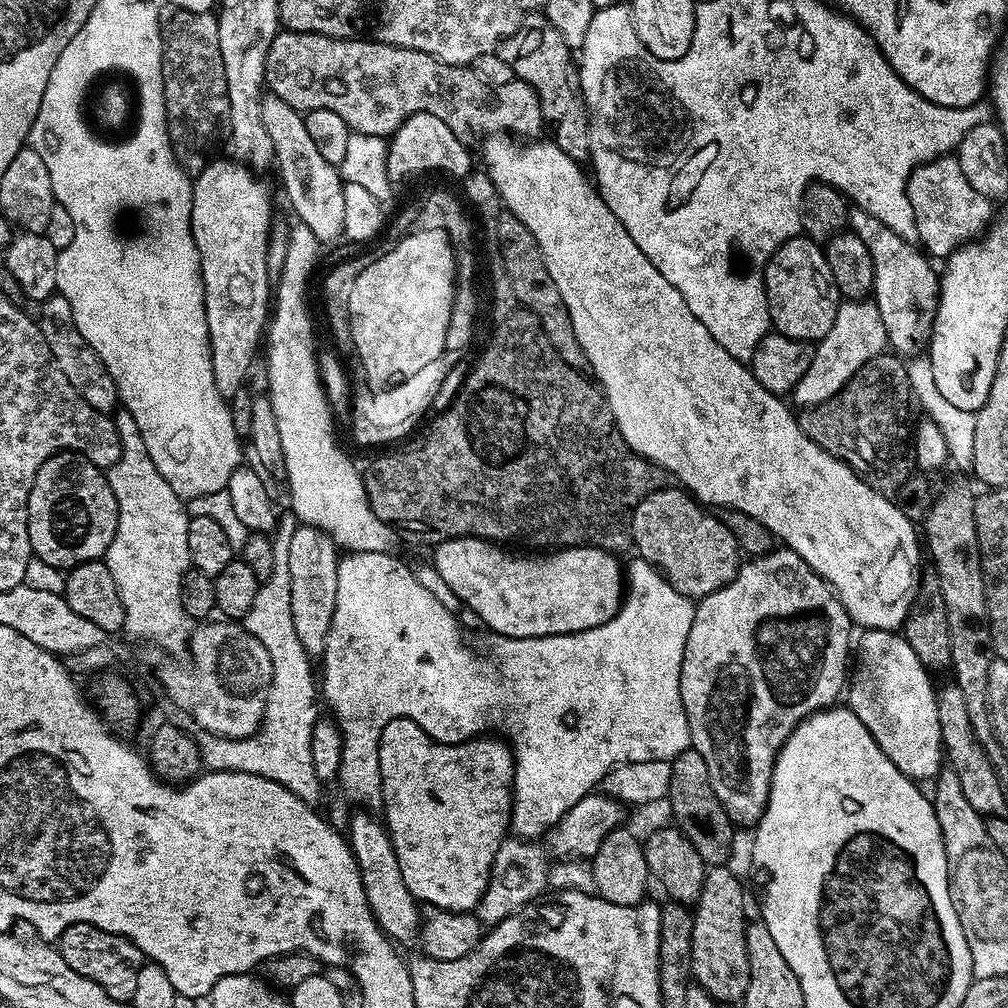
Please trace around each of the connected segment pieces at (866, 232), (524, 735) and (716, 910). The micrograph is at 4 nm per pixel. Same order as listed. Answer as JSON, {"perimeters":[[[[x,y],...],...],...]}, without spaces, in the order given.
{"perimeters":[[[[849,207],[848,228],[854,234],[858,234],[858,238],[862,238],[862,242],[866,245],[866,250],[870,250],[870,258],[874,262],[872,291],[874,303],[879,308],[882,322],[886,328],[887,347],[893,353],[904,358],[917,355],[918,350],[923,349],[929,343],[932,324],[936,320],[936,307],[940,302],[940,276],[932,269],[931,262],[933,263],[933,261],[919,247],[916,249],[908,241],[908,238],[905,238],[901,233],[890,230],[890,226],[886,222],[878,222],[877,216],[861,208]]],[[[350,552],[350,553],[347,553],[347,554],[344,554],[344,555],[341,555],[341,556],[340,556],[340,557],[339,557],[339,560],[338,560],[338,594],[337,594],[337,595],[336,595],[336,605],[335,605],[335,606],[334,606],[334,622],[330,622],[330,634],[329,634],[329,635],[328,635],[328,637],[327,637],[327,638],[326,638],[326,646],[325,646],[325,647],[324,647],[324,654],[323,654],[323,657],[322,657],[322,663],[324,663],[324,680],[323,680],[323,676],[322,676],[322,696],[323,696],[323,699],[324,699],[324,696],[325,696],[325,698],[326,698],[326,699],[328,699],[328,704],[329,704],[329,706],[330,706],[330,707],[332,707],[332,712],[330,712],[330,716],[331,716],[331,719],[333,719],[333,720],[335,720],[335,722],[336,722],[336,725],[338,725],[338,727],[339,727],[339,728],[340,728],[340,733],[341,733],[341,734],[342,734],[342,762],[341,762],[341,763],[340,763],[340,774],[339,774],[339,777],[338,777],[338,785],[339,785],[339,784],[340,784],[340,788],[341,788],[341,790],[342,790],[342,791],[344,791],[344,796],[345,796],[345,798],[346,798],[346,799],[348,799],[348,800],[349,800],[349,802],[350,802],[350,803],[352,803],[352,804],[360,804],[360,805],[356,805],[356,806],[359,806],[359,807],[360,807],[360,808],[361,808],[361,809],[364,809],[364,810],[380,810],[380,809],[383,809],[383,806],[384,806],[384,799],[383,799],[383,798],[382,798],[382,794],[381,794],[381,793],[380,793],[380,791],[381,791],[381,790],[382,790],[382,786],[383,786],[383,785],[384,785],[384,779],[383,779],[383,778],[382,778],[382,774],[381,774],[381,773],[380,773],[380,763],[379,763],[379,762],[378,762],[378,746],[379,746],[379,745],[380,745],[380,739],[381,739],[381,738],[382,738],[382,730],[386,730],[386,722],[390,722],[390,721],[391,721],[391,720],[413,720],[413,721],[414,721],[414,722],[418,722],[418,726],[422,726],[422,730],[426,730],[426,734],[427,734],[427,735],[428,735],[428,737],[429,737],[429,738],[431,738],[431,739],[432,739],[432,740],[436,740],[436,741],[438,741],[438,742],[439,742],[439,743],[440,743],[440,744],[462,744],[462,743],[464,743],[464,741],[466,741],[466,740],[475,740],[475,739],[477,739],[477,738],[480,738],[480,737],[483,737],[483,736],[484,736],[484,735],[485,735],[485,734],[492,734],[492,733],[496,733],[496,734],[499,734],[499,735],[500,735],[500,736],[501,736],[501,737],[503,737],[503,739],[504,739],[504,740],[505,740],[505,741],[507,741],[507,743],[508,743],[508,744],[509,744],[509,745],[510,745],[510,747],[511,747],[511,749],[512,749],[512,761],[513,761],[513,762],[515,762],[515,764],[516,764],[516,765],[515,765],[515,766],[514,766],[514,778],[513,778],[513,779],[512,779],[512,817],[511,817],[511,819],[510,819],[510,828],[511,828],[511,831],[512,831],[512,832],[513,832],[513,833],[515,833],[515,835],[516,835],[516,836],[517,836],[517,837],[520,837],[520,838],[523,838],[523,839],[525,839],[525,840],[530,840],[530,841],[535,841],[535,840],[536,840],[536,839],[537,839],[537,837],[536,837],[536,836],[540,836],[540,835],[541,835],[541,836],[540,836],[540,837],[543,837],[543,836],[544,836],[544,835],[545,835],[545,834],[547,834],[547,833],[549,833],[549,832],[551,832],[551,831],[552,831],[552,829],[553,829],[553,828],[555,828],[555,827],[556,827],[556,824],[557,824],[557,823],[558,823],[558,822],[559,822],[559,821],[560,821],[560,820],[561,820],[561,819],[562,819],[562,817],[564,817],[564,816],[565,816],[565,814],[566,814],[566,813],[568,813],[568,811],[569,811],[569,810],[571,810],[571,809],[572,809],[572,808],[573,808],[573,806],[575,806],[575,805],[576,805],[576,803],[578,803],[578,802],[579,802],[579,800],[580,800],[580,799],[581,799],[581,798],[583,798],[583,796],[587,796],[587,795],[589,795],[589,793],[591,793],[591,792],[592,792],[592,791],[593,791],[593,789],[595,789],[595,788],[592,788],[592,787],[594,787],[594,786],[595,786],[595,784],[596,784],[596,787],[597,787],[597,786],[600,786],[600,785],[603,785],[603,782],[604,782],[604,776],[605,776],[605,775],[607,775],[607,773],[608,773],[608,772],[609,772],[609,771],[611,771],[611,769],[612,769],[612,768],[616,768],[616,767],[618,767],[618,766],[619,766],[619,765],[620,765],[620,764],[626,764],[626,763],[636,763],[636,762],[654,762],[654,761],[655,761],[655,760],[666,760],[666,761],[669,761],[669,762],[670,762],[670,761],[671,761],[671,760],[673,760],[673,759],[674,759],[674,758],[675,758],[675,757],[676,757],[676,756],[677,756],[677,755],[678,755],[678,754],[682,754],[682,753],[683,753],[683,752],[684,752],[684,751],[685,751],[685,750],[686,750],[686,749],[687,749],[687,748],[689,748],[689,746],[690,746],[690,745],[691,745],[691,743],[692,743],[692,735],[691,735],[691,734],[690,734],[690,726],[689,726],[689,725],[688,725],[688,723],[687,723],[687,722],[686,722],[686,710],[685,710],[685,709],[684,709],[684,707],[683,707],[683,706],[682,706],[682,694],[681,694],[681,693],[680,693],[680,671],[681,671],[681,670],[682,670],[682,654],[683,654],[683,653],[684,653],[684,651],[685,651],[685,650],[686,650],[686,638],[687,638],[687,637],[688,637],[688,635],[689,635],[689,634],[690,634],[690,626],[691,626],[691,625],[692,625],[692,623],[693,623],[693,622],[694,622],[694,614],[695,614],[695,613],[696,613],[696,610],[695,610],[695,607],[694,607],[694,604],[693,604],[693,601],[692,601],[692,600],[691,600],[691,599],[689,599],[689,597],[687,597],[687,596],[683,596],[683,595],[682,595],[682,594],[681,594],[681,592],[680,592],[680,591],[678,591],[678,589],[677,589],[677,588],[676,588],[676,587],[675,587],[675,586],[674,586],[674,585],[673,585],[673,584],[671,584],[671,583],[670,583],[670,581],[668,581],[668,579],[666,579],[666,578],[665,578],[665,577],[664,577],[664,574],[663,574],[663,572],[661,572],[661,571],[660,571],[660,569],[659,569],[659,568],[655,568],[655,567],[654,567],[654,566],[653,566],[653,565],[652,565],[652,564],[651,564],[651,563],[650,563],[650,562],[649,562],[649,560],[642,560],[642,559],[639,559],[639,558],[633,558],[633,560],[632,560],[632,561],[630,561],[630,562],[629,562],[629,564],[626,564],[626,595],[625,595],[625,596],[624,596],[624,597],[623,597],[623,600],[622,600],[622,603],[621,603],[621,605],[620,605],[620,612],[619,612],[619,613],[618,613],[618,614],[614,614],[614,618],[610,618],[610,622],[606,622],[606,623],[605,623],[605,624],[603,624],[603,625],[602,625],[602,626],[594,626],[594,627],[593,627],[593,628],[591,628],[591,629],[590,629],[590,630],[582,630],[582,631],[581,631],[581,632],[571,632],[571,633],[570,633],[570,634],[562,634],[562,635],[561,635],[561,636],[531,636],[531,637],[530,637],[530,638],[513,638],[513,637],[512,637],[512,636],[498,636],[498,635],[493,635],[493,636],[492,636],[492,637],[491,637],[491,639],[492,639],[492,641],[490,641],[490,642],[489,642],[489,644],[488,644],[488,652],[475,652],[475,650],[474,650],[474,649],[472,649],[472,648],[471,648],[471,646],[470,646],[470,645],[468,645],[468,644],[467,644],[467,642],[466,642],[466,641],[464,641],[464,636],[463,636],[463,634],[462,634],[462,633],[460,633],[460,624],[459,624],[459,622],[458,622],[458,621],[456,621],[456,619],[458,619],[458,616],[457,616],[457,613],[454,613],[454,612],[452,612],[452,611],[450,611],[450,609],[449,609],[449,608],[447,608],[447,607],[446,607],[446,606],[442,606],[442,602],[438,602],[438,598],[434,598],[434,594],[430,594],[430,590],[426,590],[426,586],[422,586],[422,582],[418,582],[418,578],[417,578],[417,577],[416,577],[416,573],[415,573],[415,571],[413,571],[413,569],[412,569],[412,568],[411,568],[411,567],[410,567],[410,568],[409,568],[409,569],[408,569],[408,568],[407,568],[407,566],[406,566],[406,565],[404,565],[404,564],[403,564],[403,562],[402,562],[402,561],[400,561],[400,560],[399,560],[399,558],[398,558],[398,557],[399,557],[399,555],[396,555],[396,554],[393,554],[393,553],[390,553],[390,552]]],[[[712,866],[704,873],[702,894],[691,913],[692,978],[705,996],[721,1002],[740,1002],[750,982],[750,962],[746,954],[748,924],[744,920],[744,884],[730,869]]]]}

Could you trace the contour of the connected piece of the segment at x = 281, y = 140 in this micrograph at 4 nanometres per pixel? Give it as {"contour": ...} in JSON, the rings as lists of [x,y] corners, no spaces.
{"contour":[[[268,94],[262,100],[262,126],[266,126],[270,134],[270,142],[276,155],[274,168],[275,171],[280,171],[288,204],[296,211],[295,219],[310,226],[314,238],[321,242],[341,239],[344,236],[343,222],[346,213],[343,198],[345,181],[337,165],[326,162],[326,158],[322,158],[322,153],[315,148],[310,133],[306,131],[303,115],[282,102],[282,98]]]}

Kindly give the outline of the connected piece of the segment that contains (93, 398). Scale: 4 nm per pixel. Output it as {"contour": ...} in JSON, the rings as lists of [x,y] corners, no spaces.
{"contour":[[[53,294],[51,298],[43,301],[39,308],[38,323],[42,330],[42,338],[46,338],[46,346],[50,346],[50,354],[54,358],[54,362],[58,362],[62,374],[66,374],[66,382],[70,382],[70,386],[74,386],[77,394],[96,412],[115,413],[118,408],[118,397],[114,378],[110,378],[110,374],[104,363],[98,358],[98,354],[94,354],[94,350],[86,342],[86,338],[82,338],[72,317],[70,302],[66,302],[66,298],[62,295]]]}

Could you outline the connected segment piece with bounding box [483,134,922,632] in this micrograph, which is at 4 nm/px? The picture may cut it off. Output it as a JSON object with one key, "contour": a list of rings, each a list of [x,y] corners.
{"contour":[[[497,134],[487,137],[483,144],[484,160],[488,163],[486,171],[493,182],[495,195],[500,204],[507,211],[512,212],[514,218],[518,218],[518,222],[522,222],[522,226],[526,226],[526,230],[530,230],[530,234],[534,234],[534,242],[538,242],[538,246],[542,250],[542,258],[546,262],[546,270],[550,270],[550,278],[554,278],[554,286],[558,286],[558,294],[562,294],[562,302],[570,314],[570,322],[574,326],[574,334],[578,338],[578,344],[582,346],[584,351],[587,367],[589,369],[592,367],[596,374],[596,376],[594,375],[595,381],[602,389],[604,399],[608,401],[608,408],[612,411],[614,422],[618,426],[622,438],[629,444],[633,452],[637,452],[642,459],[664,469],[669,477],[676,479],[677,476],[681,480],[679,483],[699,503],[705,506],[724,504],[720,506],[725,509],[736,508],[739,512],[750,514],[750,518],[762,522],[762,526],[769,528],[773,537],[783,547],[789,548],[794,554],[801,556],[806,562],[806,566],[813,568],[836,591],[836,596],[848,611],[853,625],[860,627],[861,624],[861,629],[864,630],[877,628],[880,631],[895,632],[903,629],[904,619],[908,617],[908,611],[916,603],[918,593],[921,591],[920,552],[922,556],[922,540],[918,535],[917,525],[912,522],[910,516],[905,514],[901,505],[895,499],[874,490],[848,464],[842,463],[836,456],[822,450],[822,446],[818,446],[801,430],[799,419],[794,415],[794,412],[792,416],[791,410],[783,404],[785,401],[779,395],[764,389],[745,361],[734,359],[729,352],[722,350],[722,346],[718,346],[718,342],[714,342],[710,330],[706,330],[706,326],[702,326],[702,322],[698,322],[698,318],[694,318],[694,310],[690,310],[690,306],[686,306],[686,298],[682,298],[682,294],[678,294],[678,290],[674,290],[674,286],[670,286],[670,282],[666,282],[666,278],[662,278],[662,274],[658,274],[658,270],[650,262],[650,258],[646,258],[646,254],[642,254],[642,250],[638,250],[638,246],[634,242],[634,238],[630,238],[626,226],[622,226],[622,222],[612,213],[610,206],[606,206],[606,202],[600,197],[589,173],[587,171],[584,173],[580,169],[583,168],[581,161],[570,158],[570,154],[566,154],[556,144],[544,138],[525,143],[528,145],[523,148],[520,145],[523,143],[517,142],[511,135]]]}

